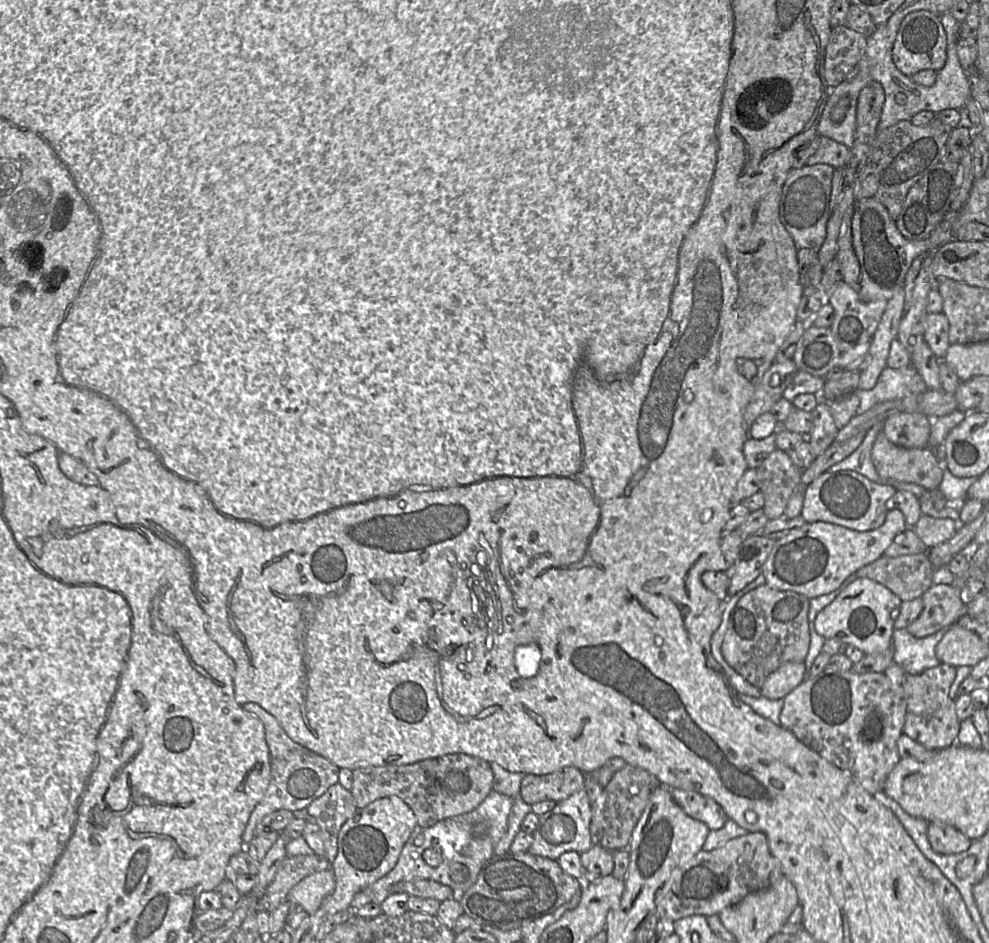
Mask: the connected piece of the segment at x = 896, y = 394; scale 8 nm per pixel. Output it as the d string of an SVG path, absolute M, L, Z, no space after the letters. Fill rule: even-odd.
M912 365L901 369L885 367L874 388L855 391L860 399L856 415L864 414L879 403L917 396L927 389L922 377Z

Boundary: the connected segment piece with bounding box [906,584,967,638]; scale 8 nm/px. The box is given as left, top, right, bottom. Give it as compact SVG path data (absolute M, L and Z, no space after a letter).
M932 585L922 594L921 599L921 614L906 627L915 638L925 638L951 627L967 614L967 605L962 602L959 589L951 585Z

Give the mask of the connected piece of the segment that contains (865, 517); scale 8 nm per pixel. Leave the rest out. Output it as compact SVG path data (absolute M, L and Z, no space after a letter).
M855 471L824 472L804 486L804 501L800 516L806 522L823 521L855 531L870 531L880 527L886 517L886 502L897 490L888 484L878 484Z

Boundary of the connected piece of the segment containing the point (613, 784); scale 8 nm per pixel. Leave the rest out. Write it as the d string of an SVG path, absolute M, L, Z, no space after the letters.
M625 764L615 772L601 794L591 805L590 837L594 846L617 851L627 849L631 834L641 817L651 793L660 786L656 776L647 770Z

